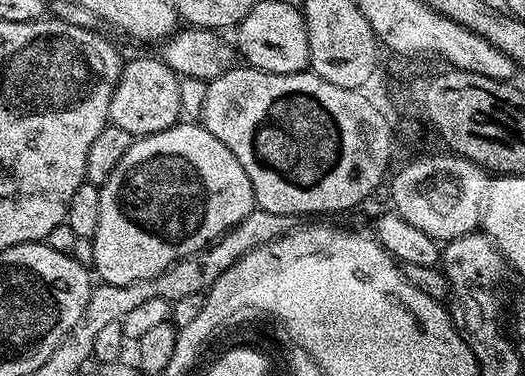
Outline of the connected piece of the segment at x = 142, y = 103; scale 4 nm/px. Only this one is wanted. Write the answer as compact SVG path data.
M156 55L141 56L138 60L124 61L121 77L115 86L115 94L111 94L111 106L109 107L109 124L119 130L127 130L127 134L133 137L150 136L159 134L159 130L167 130L172 124L182 119L179 106L179 86L181 77L165 65Z

